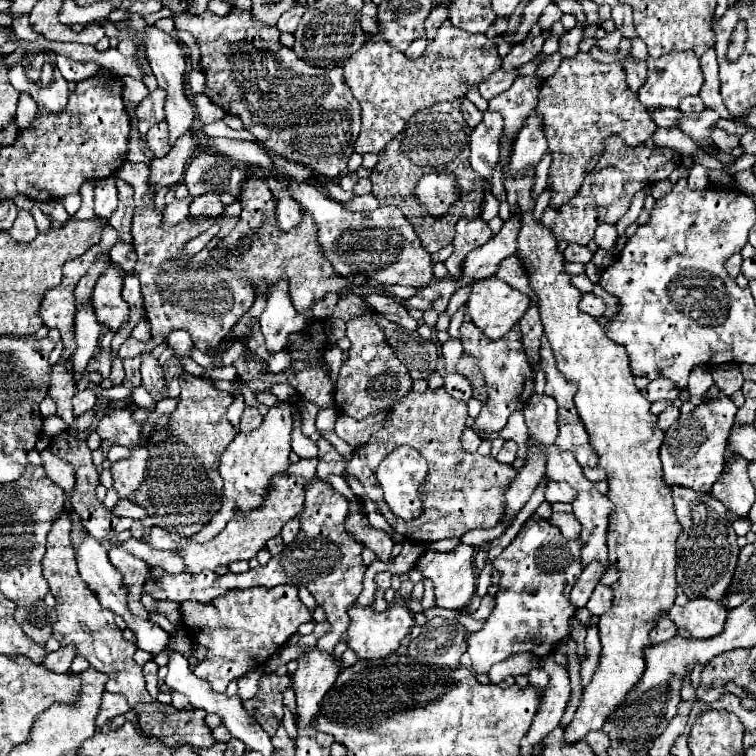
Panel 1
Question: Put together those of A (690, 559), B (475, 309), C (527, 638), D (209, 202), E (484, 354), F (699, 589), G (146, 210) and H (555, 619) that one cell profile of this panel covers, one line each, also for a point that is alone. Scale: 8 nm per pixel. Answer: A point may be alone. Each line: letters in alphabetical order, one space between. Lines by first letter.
A F
B
C H
D
E
G

